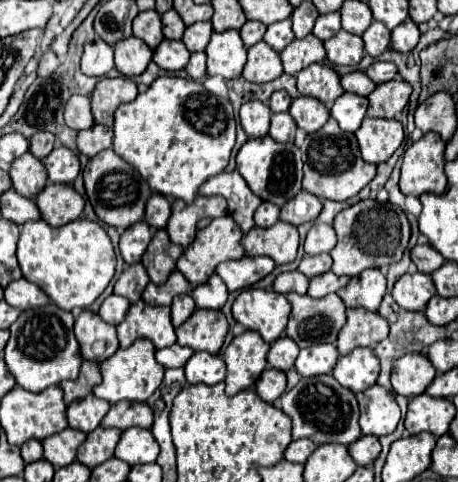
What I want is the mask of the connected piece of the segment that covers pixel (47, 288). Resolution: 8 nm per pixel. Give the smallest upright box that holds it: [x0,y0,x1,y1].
[17,218,115,312]

